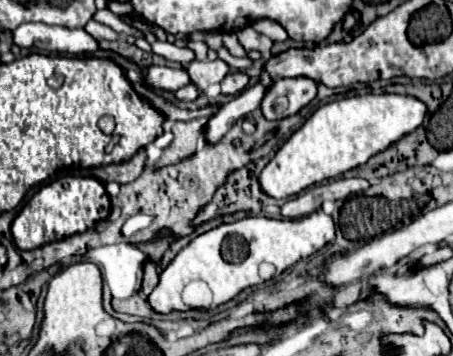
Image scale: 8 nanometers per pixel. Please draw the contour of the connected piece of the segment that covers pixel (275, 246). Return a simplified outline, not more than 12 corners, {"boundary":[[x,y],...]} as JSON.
{"boundary":[[322,210],[260,216],[196,236],[160,274],[148,304],[188,310],[182,288],[204,280],[212,308],[282,274],[332,240]]}

